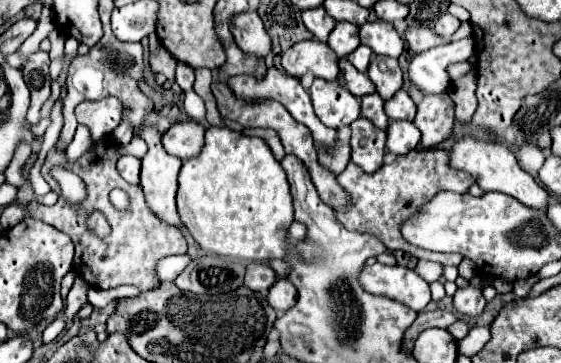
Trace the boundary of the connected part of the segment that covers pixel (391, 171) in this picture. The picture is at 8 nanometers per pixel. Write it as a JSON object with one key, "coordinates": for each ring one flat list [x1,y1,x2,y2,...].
{"coordinates":[[413,149,407,155,397,157,391,165,383,165,379,171,375,171,371,175,361,171,353,163,349,163,345,167,345,171,337,175,337,181,351,195,349,207,345,211,337,213,337,219,341,221,341,225,347,227,349,231,369,233,369,235,377,237,387,249,401,249,417,259,437,261,441,265,455,265,455,267,461,263,463,257,457,253,433,253,433,251,425,251,425,249,405,243,405,239,401,237,401,231,399,231,399,225,409,215,413,215,413,211,417,211,417,207,425,205,439,191,465,193,471,187,471,183,473,183,471,175,465,175,459,169,453,169,449,165,447,151,443,151,443,149,429,149,429,151]]}

